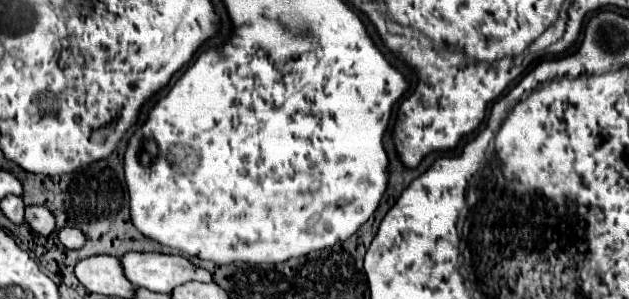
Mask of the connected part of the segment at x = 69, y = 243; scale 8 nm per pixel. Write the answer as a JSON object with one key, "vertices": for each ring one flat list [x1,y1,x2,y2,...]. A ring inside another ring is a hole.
{"vertices":[[65,227,61,231,57,231,57,237,61,239,61,243,67,249,81,249,85,245,85,235,81,229,73,229,73,227]]}

